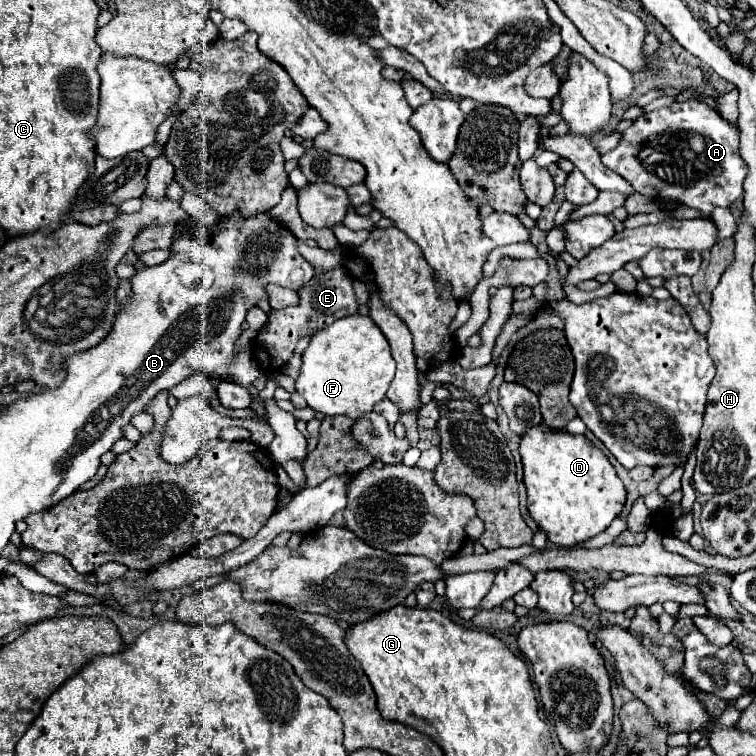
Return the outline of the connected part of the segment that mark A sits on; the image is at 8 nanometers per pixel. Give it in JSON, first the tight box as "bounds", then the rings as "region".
{"bounds":[602,100,748,218],"region":[[[686,100],[636,118],[634,124],[624,130],[620,146],[604,154],[602,162],[626,178],[638,194],[654,200],[670,198],[710,218],[712,206],[730,206],[740,196],[748,166],[738,146],[738,124],[728,122],[718,110],[700,100]]]}

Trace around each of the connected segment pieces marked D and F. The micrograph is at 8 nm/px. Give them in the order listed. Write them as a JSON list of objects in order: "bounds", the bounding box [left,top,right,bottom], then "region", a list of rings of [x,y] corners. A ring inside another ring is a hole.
[{"bounds":[520,424,626,546],"region":[[[538,424],[526,430],[520,440],[520,456],[524,464],[524,484],[528,488],[528,512],[546,530],[548,540],[558,546],[572,546],[576,542],[588,540],[610,526],[610,522],[620,514],[626,502],[626,490],[618,478],[614,466],[608,462],[606,454],[592,446],[586,436],[574,436],[566,430],[552,430],[546,424]]]},{"bounds":[296,314,396,420],"region":[[[352,314],[336,320],[312,336],[302,354],[302,370],[296,380],[296,390],[306,398],[308,406],[326,416],[348,416],[356,420],[380,402],[396,372],[396,362],[390,344],[370,316]]]}]

